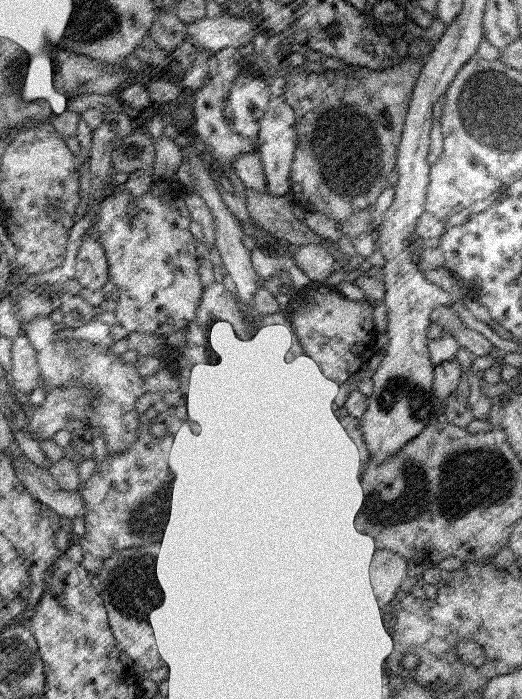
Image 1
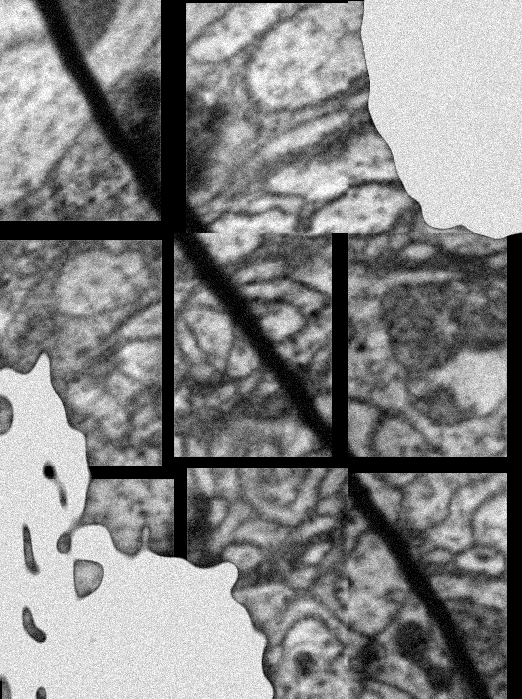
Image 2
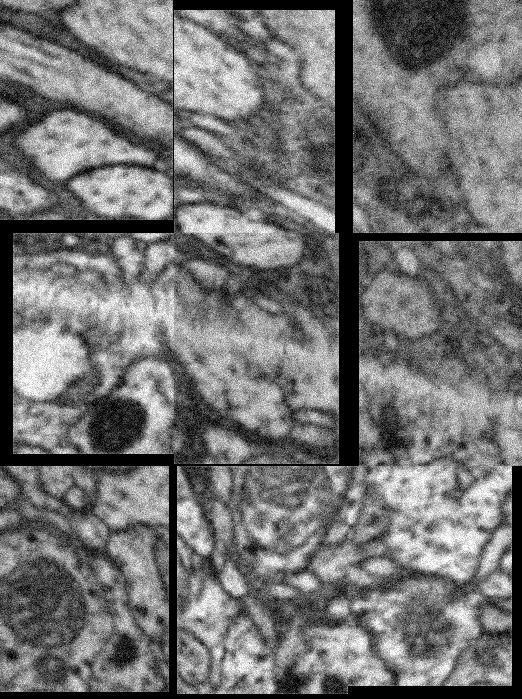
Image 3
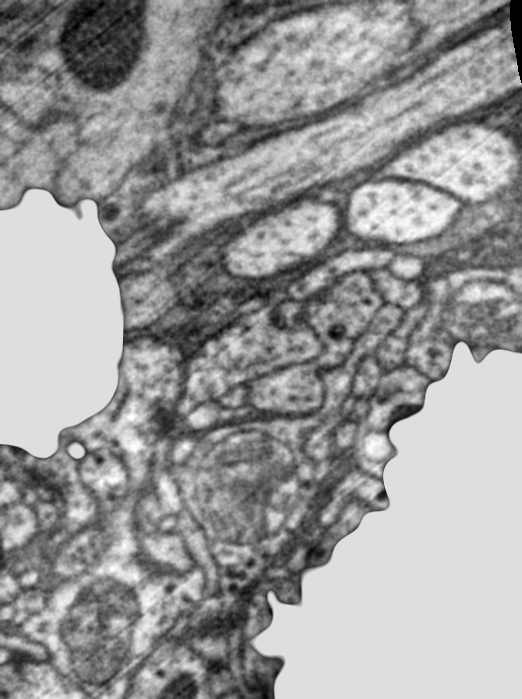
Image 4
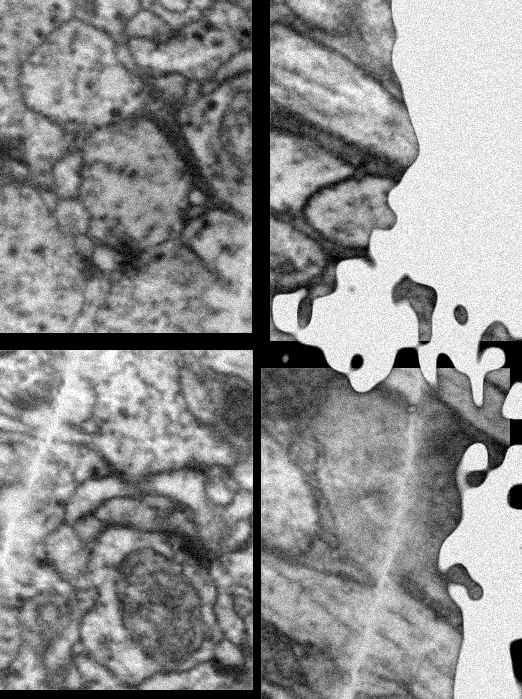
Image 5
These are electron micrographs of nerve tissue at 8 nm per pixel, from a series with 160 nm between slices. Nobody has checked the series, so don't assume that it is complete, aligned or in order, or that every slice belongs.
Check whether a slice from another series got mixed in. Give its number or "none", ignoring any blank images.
1

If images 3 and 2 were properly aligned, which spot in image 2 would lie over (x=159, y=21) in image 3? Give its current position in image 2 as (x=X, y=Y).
(x=335, y=45)

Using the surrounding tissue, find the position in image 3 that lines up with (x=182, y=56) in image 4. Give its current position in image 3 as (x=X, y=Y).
(x=315, y=76)

